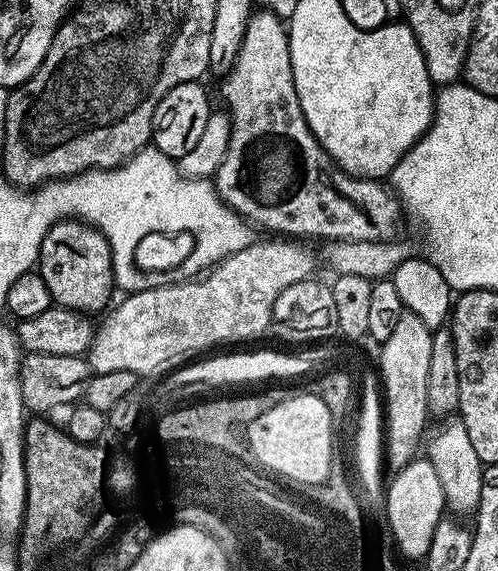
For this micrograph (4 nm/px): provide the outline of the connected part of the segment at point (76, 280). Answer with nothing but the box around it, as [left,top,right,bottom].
[39,218,115,314]

